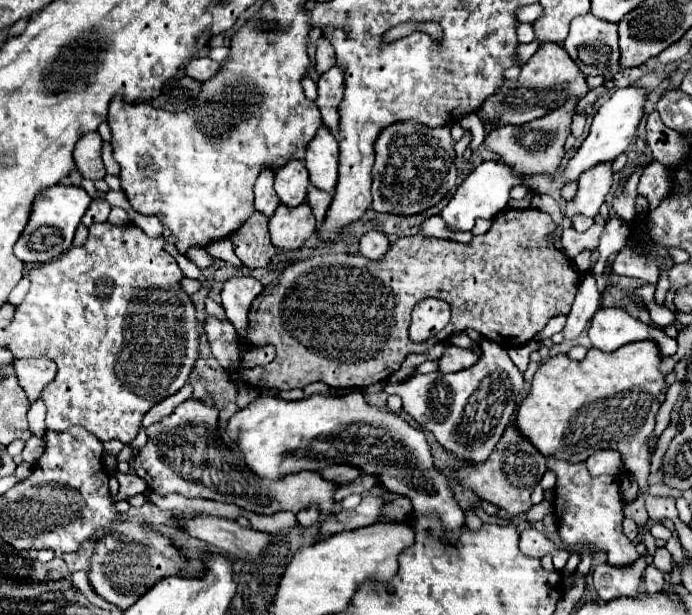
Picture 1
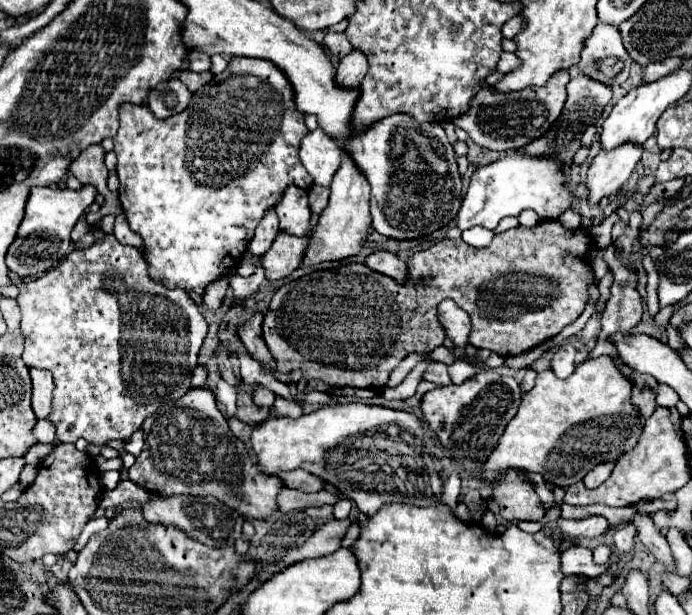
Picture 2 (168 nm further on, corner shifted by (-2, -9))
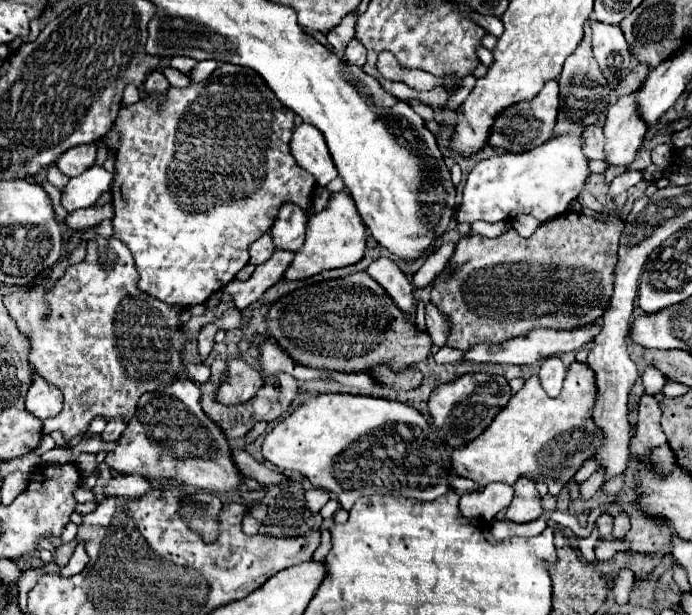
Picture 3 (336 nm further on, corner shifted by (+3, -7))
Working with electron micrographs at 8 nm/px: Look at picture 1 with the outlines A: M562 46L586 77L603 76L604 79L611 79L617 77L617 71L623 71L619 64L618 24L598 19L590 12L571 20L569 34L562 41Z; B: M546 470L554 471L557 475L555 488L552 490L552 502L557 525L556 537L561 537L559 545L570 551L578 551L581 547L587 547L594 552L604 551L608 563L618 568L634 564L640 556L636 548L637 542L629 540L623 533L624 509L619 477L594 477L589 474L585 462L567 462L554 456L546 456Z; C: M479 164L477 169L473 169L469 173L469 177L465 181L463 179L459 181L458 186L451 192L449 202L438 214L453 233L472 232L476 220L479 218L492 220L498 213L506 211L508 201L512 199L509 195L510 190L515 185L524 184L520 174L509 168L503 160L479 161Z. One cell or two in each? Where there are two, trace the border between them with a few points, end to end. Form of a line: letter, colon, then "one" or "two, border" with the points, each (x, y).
A: one
B: one
C: one

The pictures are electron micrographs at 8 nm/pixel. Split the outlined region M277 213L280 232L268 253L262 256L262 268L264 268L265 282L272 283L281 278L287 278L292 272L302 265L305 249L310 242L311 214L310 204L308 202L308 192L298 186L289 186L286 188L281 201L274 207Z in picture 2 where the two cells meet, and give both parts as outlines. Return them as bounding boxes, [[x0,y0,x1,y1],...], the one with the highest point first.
[[274,186,312,237],[262,232,310,283]]

